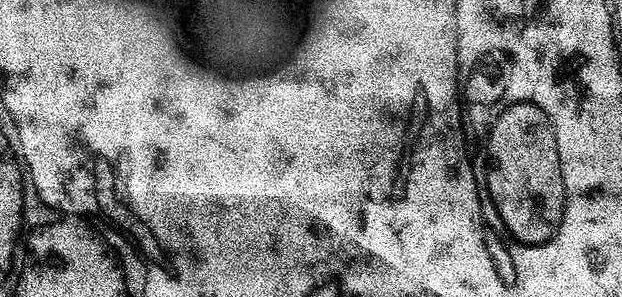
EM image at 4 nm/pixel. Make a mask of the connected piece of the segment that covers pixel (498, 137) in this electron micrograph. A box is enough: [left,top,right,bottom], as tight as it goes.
[487,101,564,245]

